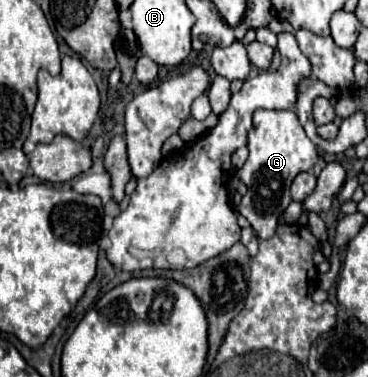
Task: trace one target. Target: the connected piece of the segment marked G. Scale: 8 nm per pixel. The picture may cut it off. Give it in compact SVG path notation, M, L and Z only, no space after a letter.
M256 110L254 126L248 132L248 150L250 156L246 164L240 168L240 180L246 184L248 192L242 198L238 212L248 218L258 238L266 240L276 232L278 216L292 202L290 184L296 174L310 170L318 160L318 150L312 140L306 136L304 128L296 120L296 112L292 110Z

